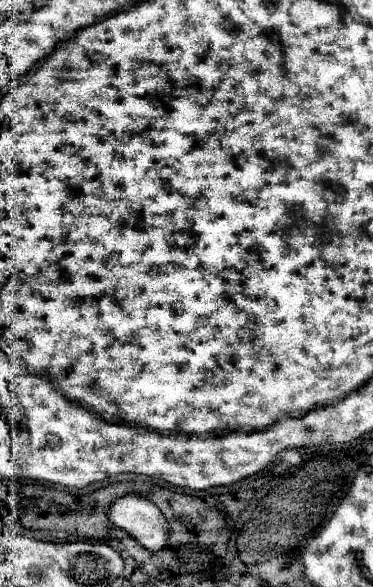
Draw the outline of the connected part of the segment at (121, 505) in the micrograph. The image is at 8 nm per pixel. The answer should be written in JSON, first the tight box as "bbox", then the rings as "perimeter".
{"bbox":[110,494,168,552],"perimeter":[[[128,494],[110,506],[110,520],[134,536],[146,550],[158,552],[168,542],[168,522],[150,500]]]}

